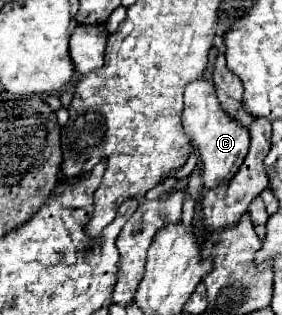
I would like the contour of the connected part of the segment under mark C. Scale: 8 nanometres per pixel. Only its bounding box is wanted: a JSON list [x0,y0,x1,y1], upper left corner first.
[183,78,249,188]

